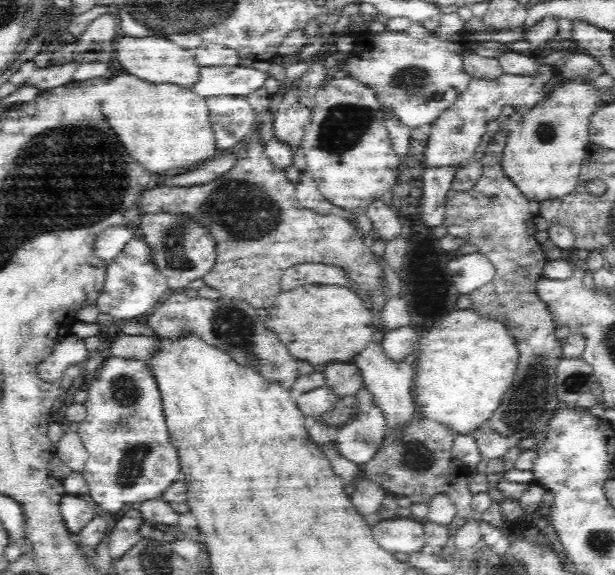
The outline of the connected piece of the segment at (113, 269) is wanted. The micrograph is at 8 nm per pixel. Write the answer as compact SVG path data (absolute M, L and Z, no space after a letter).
M137 233L124 245L119 255L107 264L104 287L96 300L96 307L101 314L111 315L119 321L143 321L153 315L156 305L167 296L166 279L154 265L148 243Z

